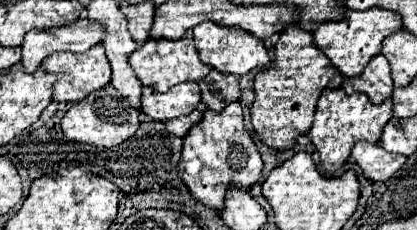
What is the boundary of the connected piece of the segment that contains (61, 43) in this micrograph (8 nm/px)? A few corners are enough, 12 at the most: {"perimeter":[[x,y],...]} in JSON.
{"perimeter":[[96,20],[30,30],[22,68],[34,72],[58,50],[86,52],[102,40]]}

